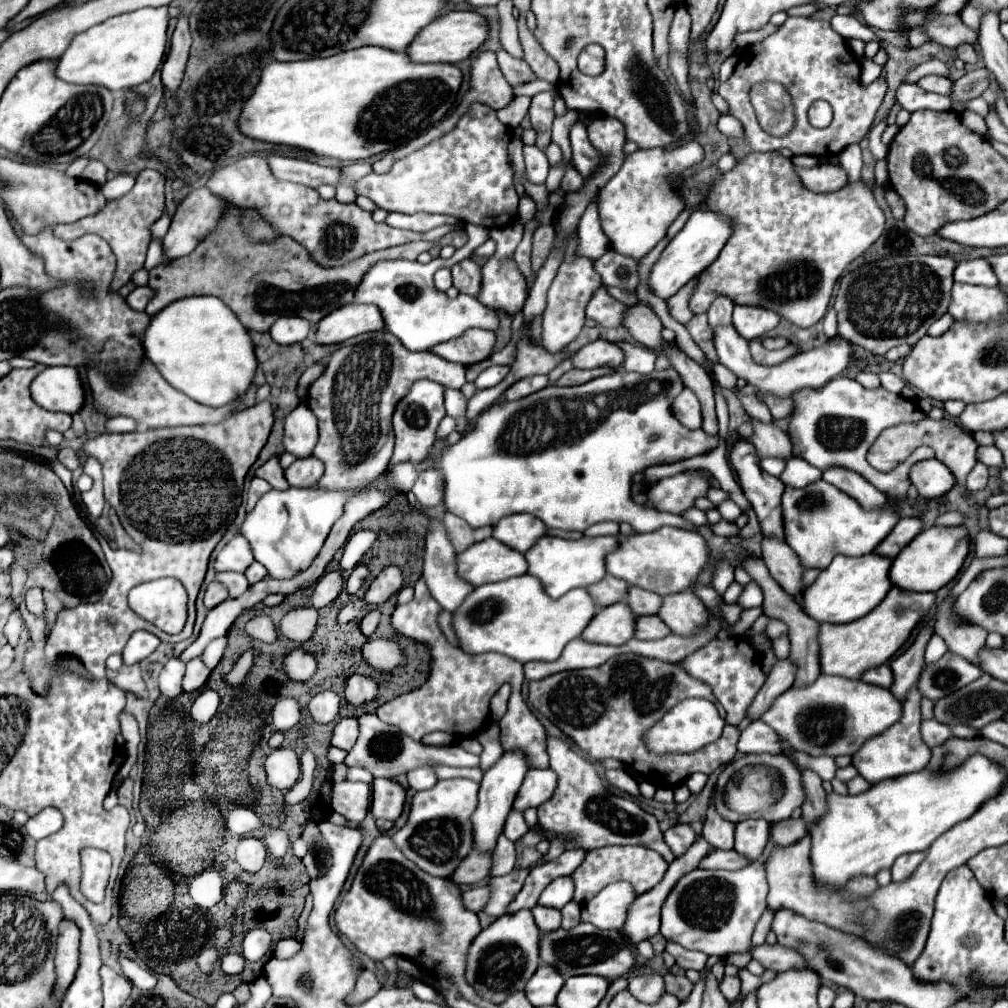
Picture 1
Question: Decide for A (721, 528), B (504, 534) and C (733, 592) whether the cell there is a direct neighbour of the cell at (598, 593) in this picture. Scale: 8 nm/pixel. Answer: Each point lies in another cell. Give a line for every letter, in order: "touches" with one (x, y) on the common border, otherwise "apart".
A: apart
B: apart
C: apart

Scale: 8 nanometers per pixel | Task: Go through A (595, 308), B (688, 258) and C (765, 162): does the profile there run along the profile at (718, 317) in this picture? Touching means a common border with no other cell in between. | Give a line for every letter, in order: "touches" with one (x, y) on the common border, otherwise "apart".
A: apart
B: apart
C: touches (720, 295)

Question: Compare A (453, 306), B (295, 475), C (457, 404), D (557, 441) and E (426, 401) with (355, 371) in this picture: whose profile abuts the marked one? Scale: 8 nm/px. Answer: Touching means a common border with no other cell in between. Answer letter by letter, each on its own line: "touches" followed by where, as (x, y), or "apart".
A: touches (403, 344)
B: touches (323, 465)
C: touches (452, 387)
D: touches (381, 473)
E: touches (395, 408)

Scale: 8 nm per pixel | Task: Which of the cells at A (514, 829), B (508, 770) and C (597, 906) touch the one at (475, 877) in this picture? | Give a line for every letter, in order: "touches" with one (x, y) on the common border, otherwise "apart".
A: apart
B: touches (481, 850)
C: apart

